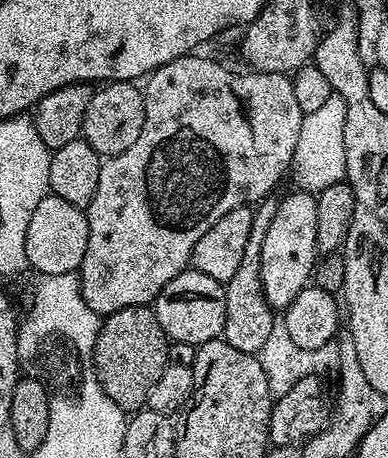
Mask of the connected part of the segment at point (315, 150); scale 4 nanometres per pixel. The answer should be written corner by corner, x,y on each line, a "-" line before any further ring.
329,93
314,109
303,115
300,136
297,138
296,150
293,152
292,176
295,176
301,191
311,194
323,192
328,186
341,183
346,177
347,159
342,145
342,128
347,108
339,95

